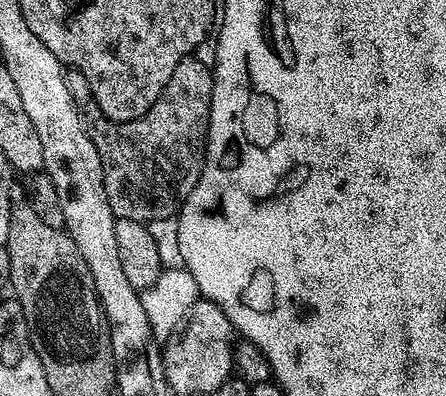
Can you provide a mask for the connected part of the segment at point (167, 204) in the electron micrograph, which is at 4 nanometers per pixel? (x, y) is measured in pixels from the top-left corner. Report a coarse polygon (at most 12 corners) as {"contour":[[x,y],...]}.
{"contour":[[179,62],[114,122],[65,71],[112,215],[175,219],[204,167],[213,71]]}

